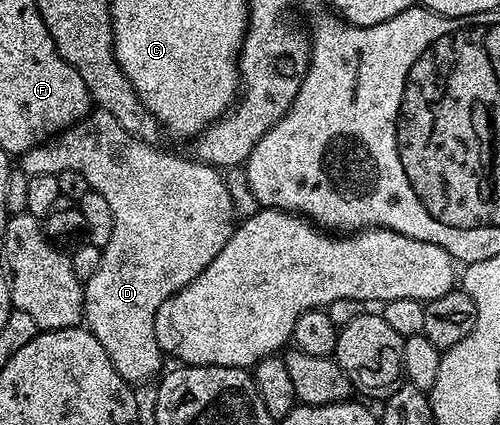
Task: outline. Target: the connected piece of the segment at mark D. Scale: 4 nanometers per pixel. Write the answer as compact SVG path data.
M92 109L74 126L25 151L18 159L19 170L27 176L38 173L57 175L62 169L82 173L89 188L102 193L114 212L114 233L110 233L110 241L101 250L100 264L94 277L84 283L83 322L87 330L98 337L102 349L106 349L106 357L110 357L114 369L118 369L120 376L130 385L144 383L147 379L155 380L161 374L162 352L154 333L158 305L194 281L194 277L198 277L198 273L202 273L202 269L206 269L206 265L222 253L222 245L230 241L238 222L232 191L217 168L192 157L183 159L180 155L159 151L158 148L134 137L111 113Z

